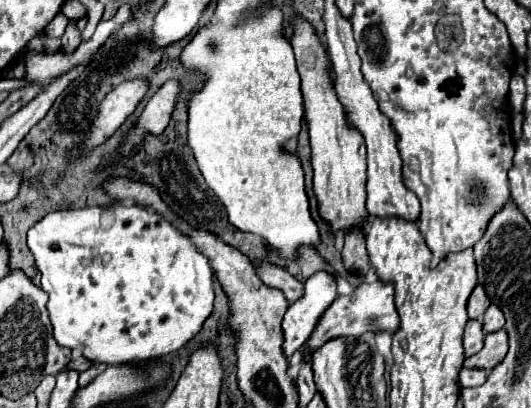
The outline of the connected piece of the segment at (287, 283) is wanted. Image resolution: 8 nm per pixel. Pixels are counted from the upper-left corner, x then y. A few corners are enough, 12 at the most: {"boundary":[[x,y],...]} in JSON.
{"boundary":[[266,260],[256,274],[266,286],[282,290],[288,302],[300,298],[302,282]]}

